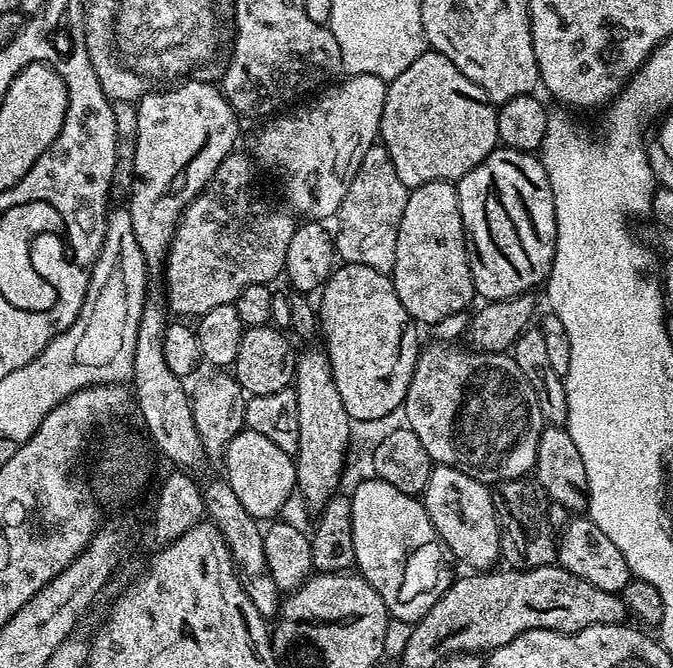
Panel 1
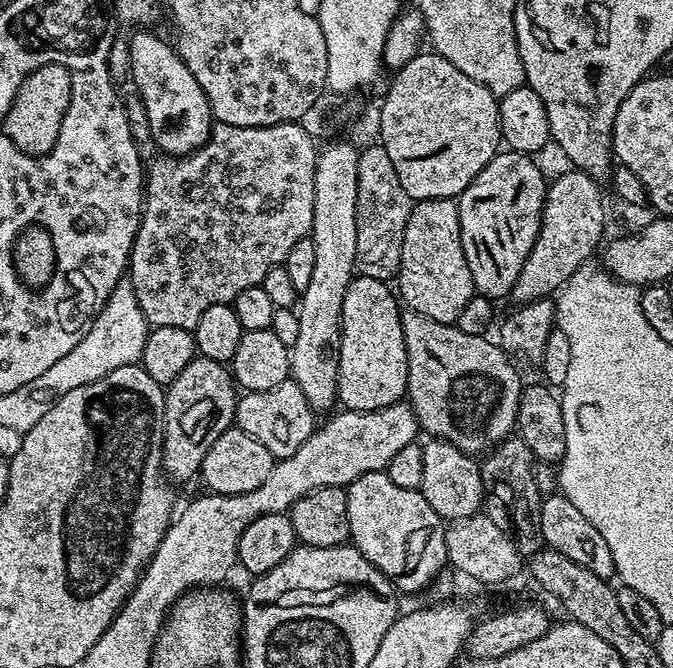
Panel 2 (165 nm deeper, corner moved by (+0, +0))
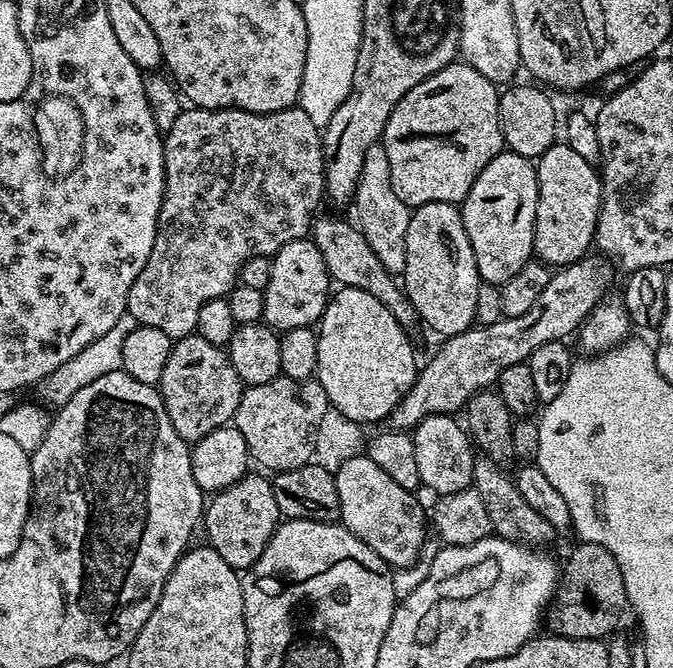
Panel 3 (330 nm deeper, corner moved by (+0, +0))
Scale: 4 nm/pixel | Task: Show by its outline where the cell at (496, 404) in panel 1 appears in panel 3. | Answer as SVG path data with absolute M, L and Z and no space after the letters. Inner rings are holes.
M320 214L313 219L310 238L318 246L318 250L322 250L322 262L326 262L329 277L339 287L357 288L366 290L366 294L374 294L374 298L378 298L378 302L382 302L382 306L386 306L386 310L394 314L399 324L408 326L411 325L411 320L417 319L414 306L408 300L403 287L398 283L397 277L387 272L382 262L378 262L378 254L370 250L366 238L355 223L347 224L346 221L339 220L336 216Z

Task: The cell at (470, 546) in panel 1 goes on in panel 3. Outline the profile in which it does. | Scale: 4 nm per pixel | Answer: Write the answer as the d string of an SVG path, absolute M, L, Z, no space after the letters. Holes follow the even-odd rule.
M434 414L430 418L422 418L415 428L411 429L410 435L414 442L414 454L418 465L421 485L434 492L437 497L454 494L456 491L466 491L473 487L472 475L478 459L474 451L474 445L466 431L465 425L456 421L457 417L452 414Z

